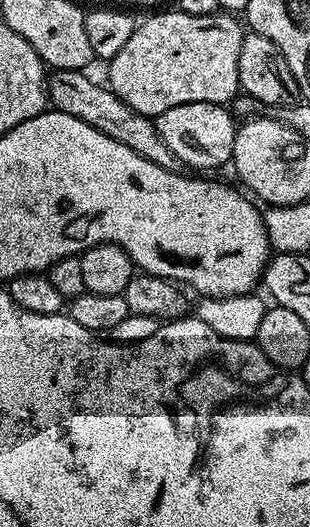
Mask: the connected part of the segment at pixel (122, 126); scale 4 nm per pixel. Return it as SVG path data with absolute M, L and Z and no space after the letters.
M61 69L53 72L46 81L49 102L59 112L74 115L74 119L82 119L82 123L90 123L90 127L102 131L102 135L110 135L110 139L118 139L118 143L130 147L130 151L138 151L142 159L150 159L150 163L158 163L158 167L163 169L179 170L180 161L170 151L170 147L162 143L162 135L158 135L155 120L134 111L134 107L126 107L126 103L122 103L122 99L118 99L118 95L114 95L111 89L101 82L100 86L98 82L91 81L88 75L87 72L78 69Z

